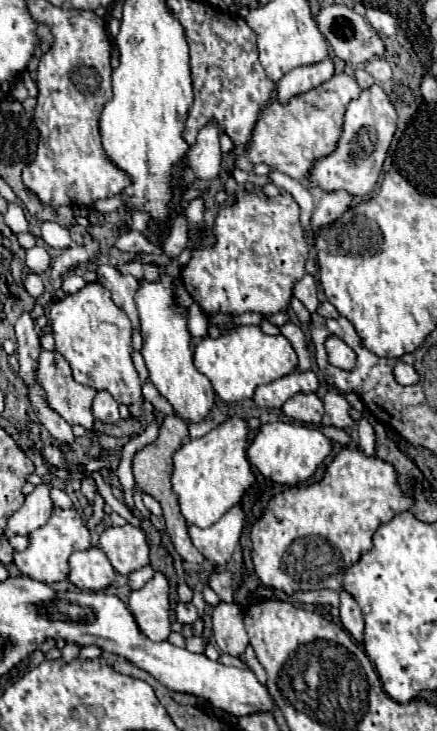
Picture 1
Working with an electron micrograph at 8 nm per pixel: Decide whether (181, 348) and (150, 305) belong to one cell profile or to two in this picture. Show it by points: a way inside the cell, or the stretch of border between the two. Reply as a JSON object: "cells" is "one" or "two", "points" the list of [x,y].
{"cells":"one","points":[[167,327]]}

